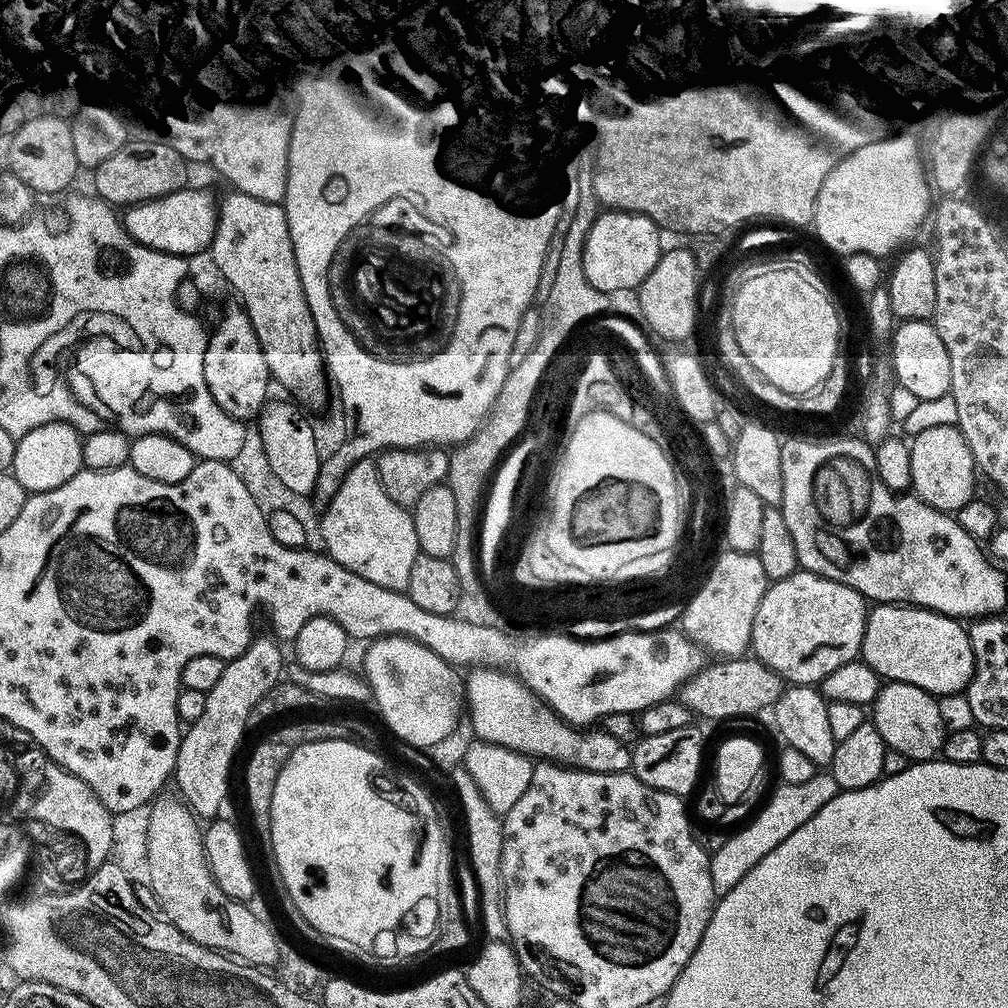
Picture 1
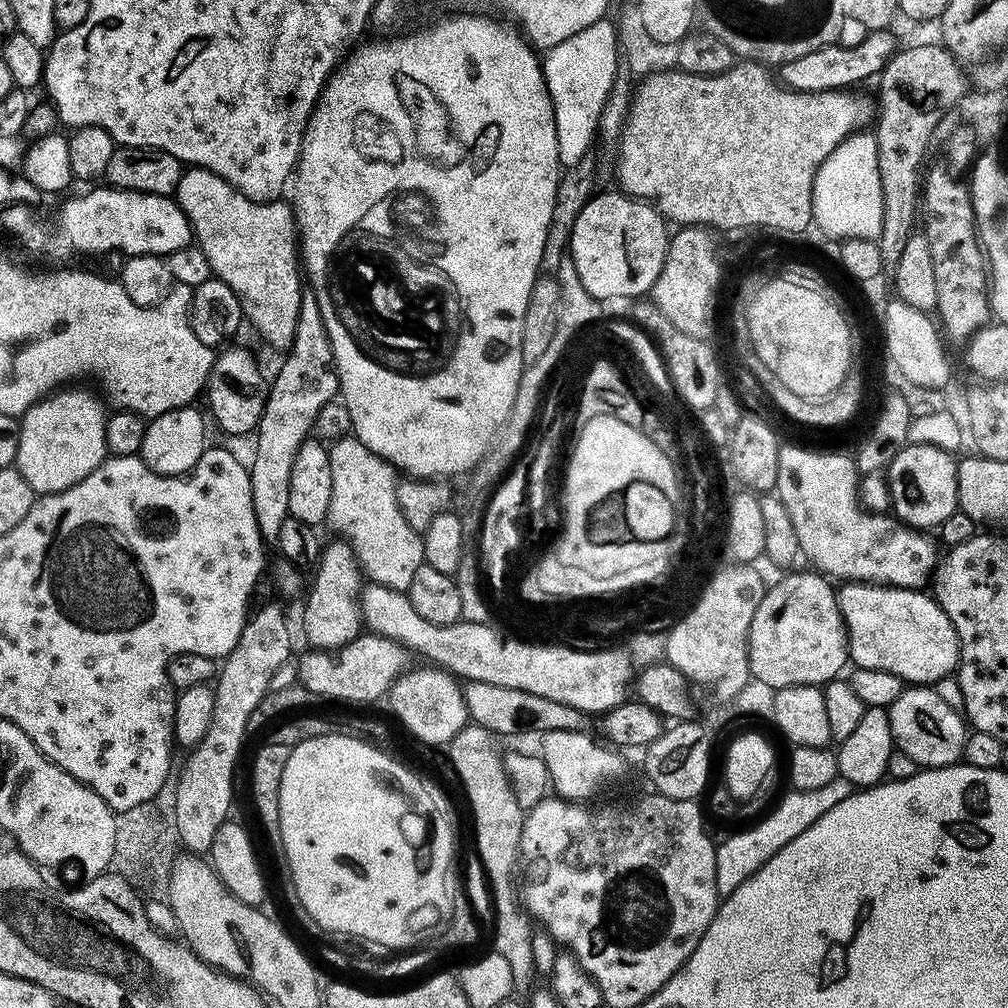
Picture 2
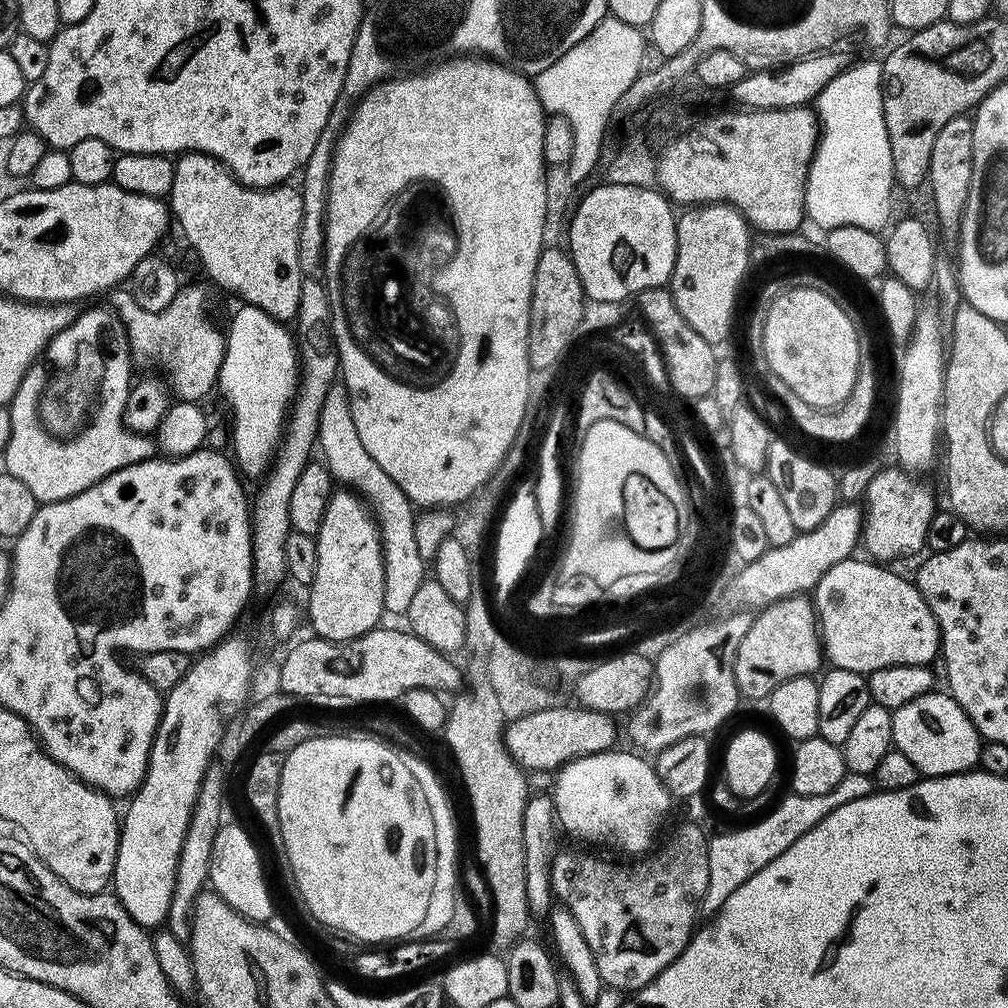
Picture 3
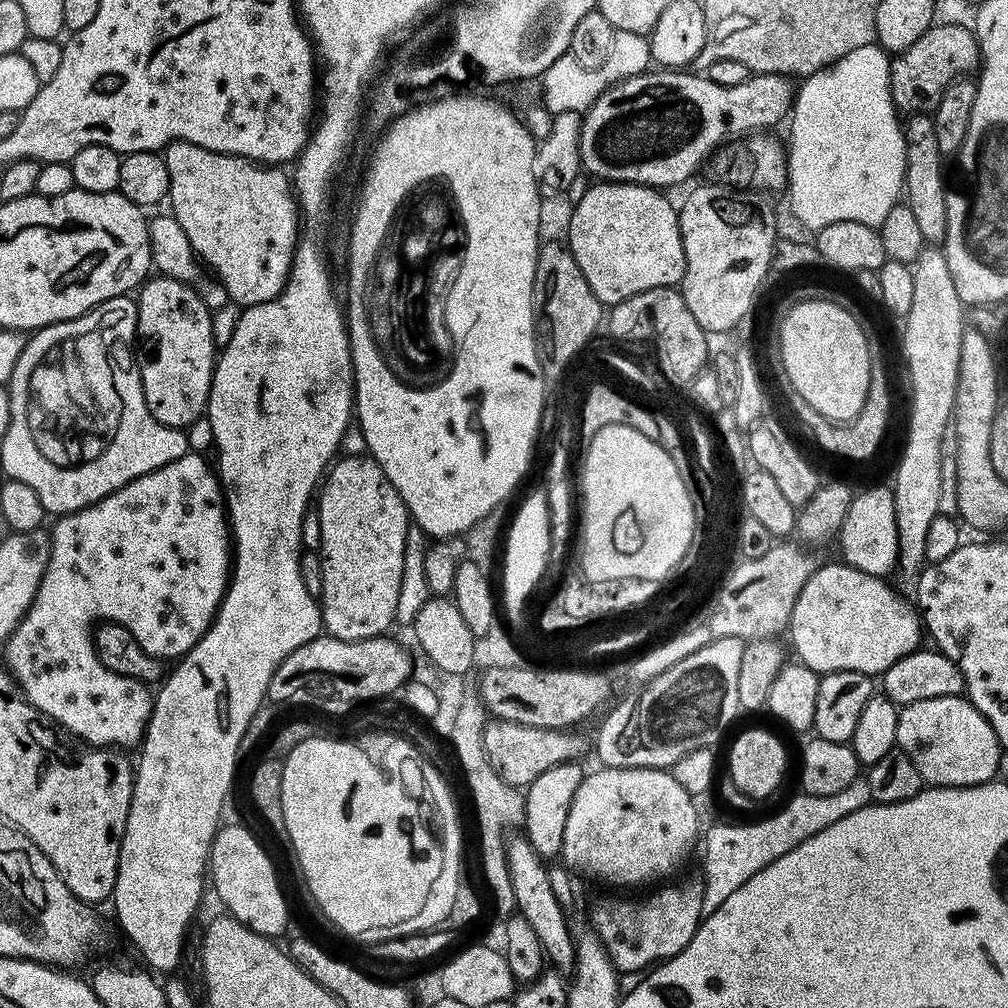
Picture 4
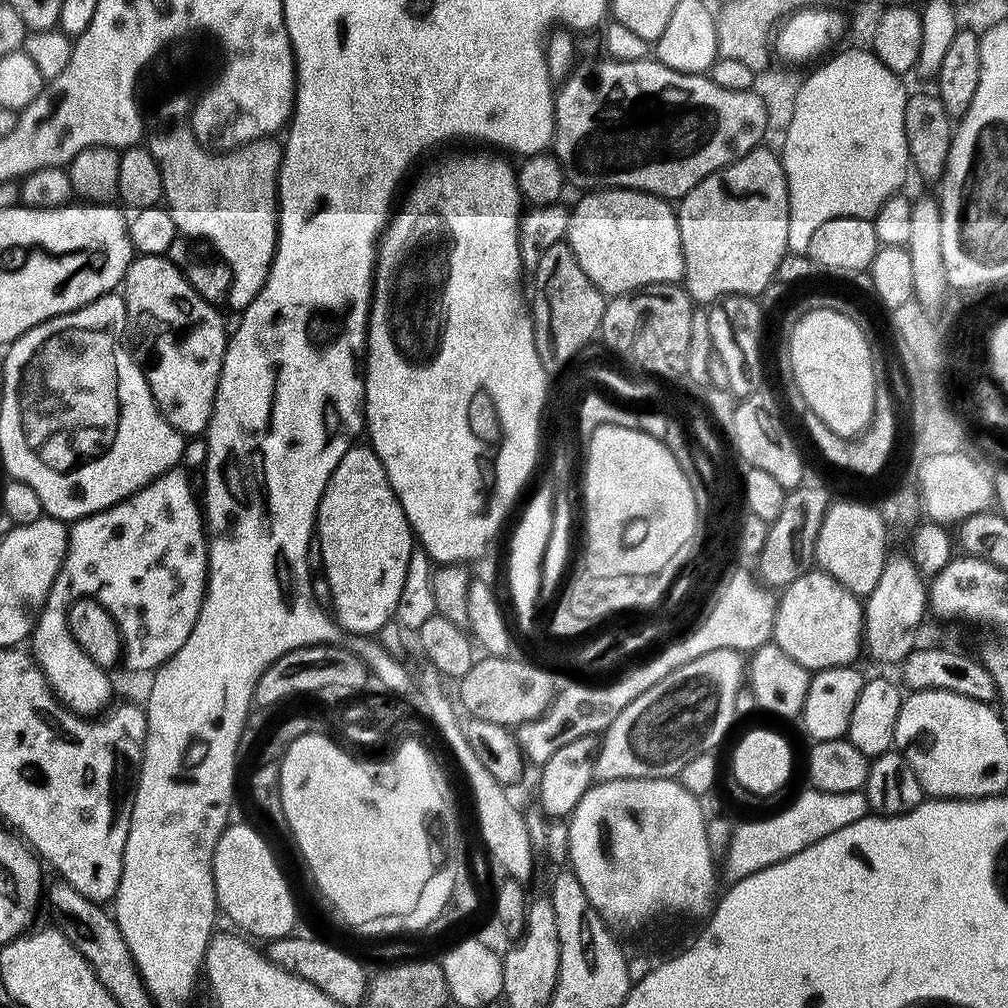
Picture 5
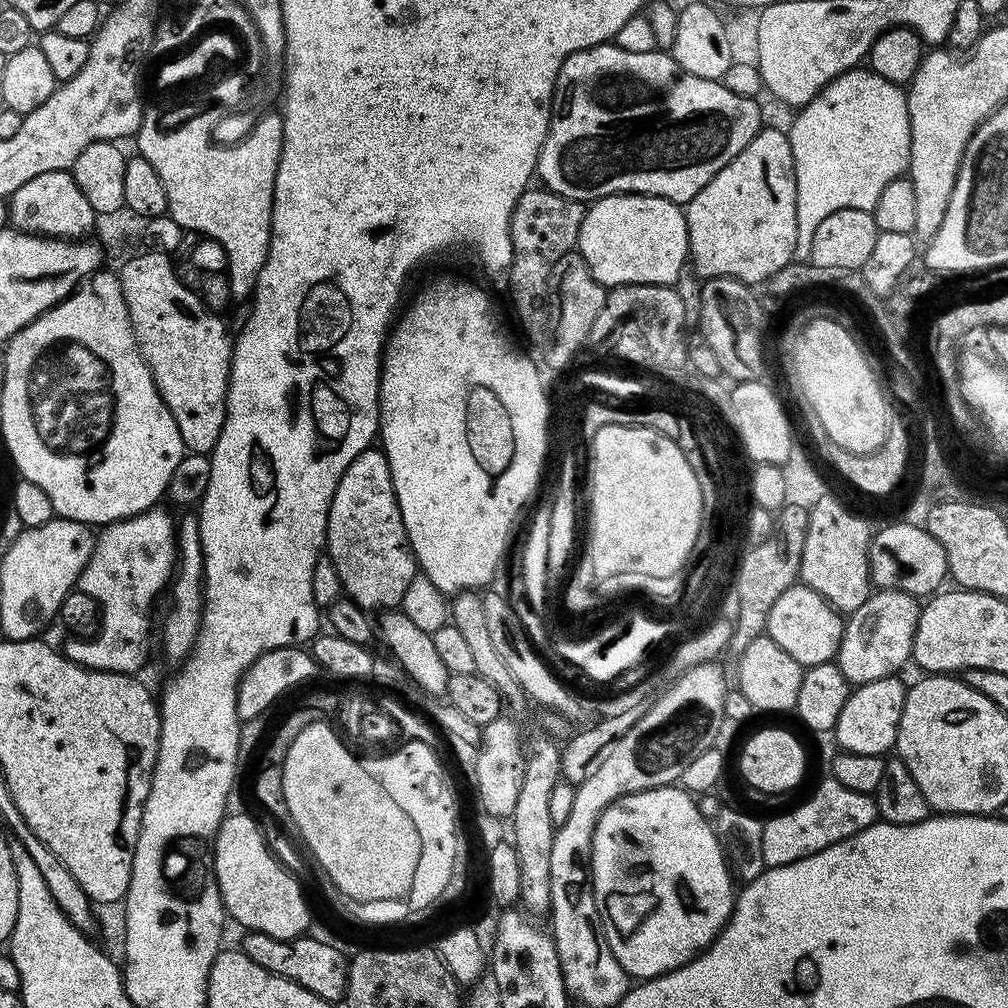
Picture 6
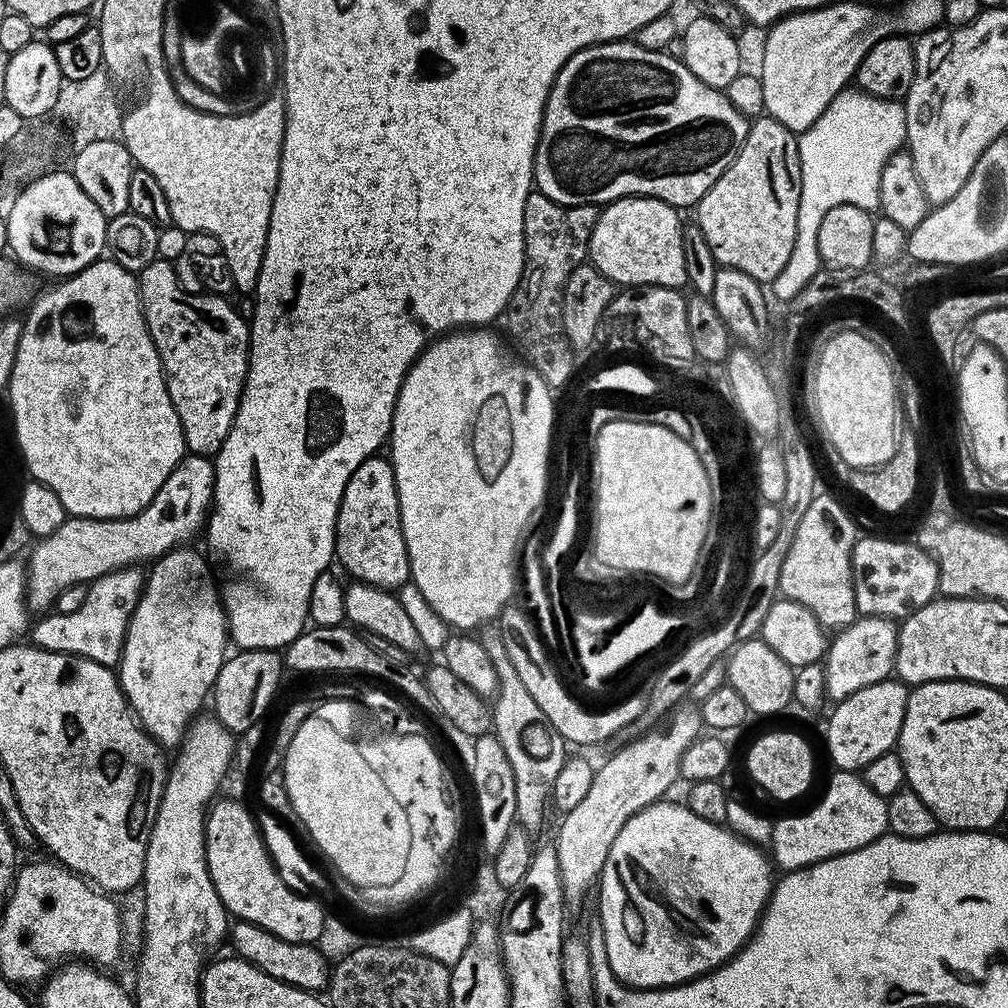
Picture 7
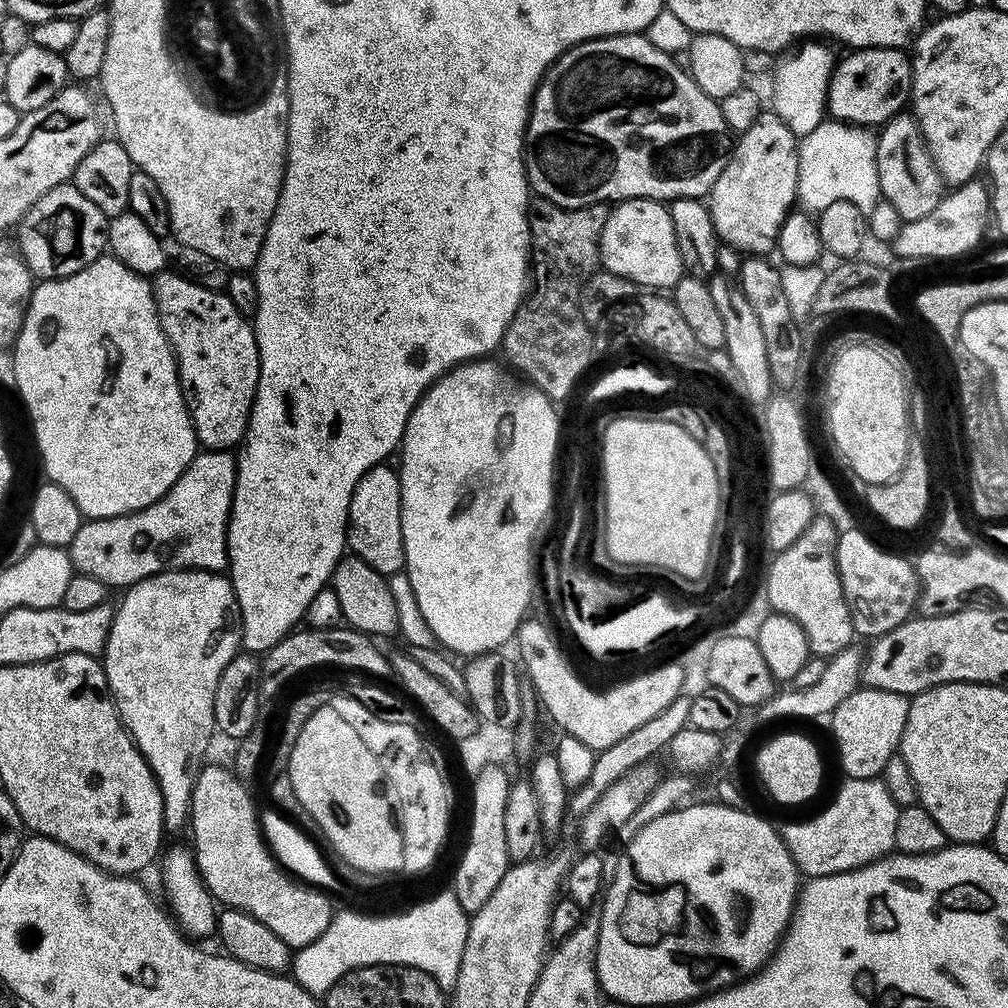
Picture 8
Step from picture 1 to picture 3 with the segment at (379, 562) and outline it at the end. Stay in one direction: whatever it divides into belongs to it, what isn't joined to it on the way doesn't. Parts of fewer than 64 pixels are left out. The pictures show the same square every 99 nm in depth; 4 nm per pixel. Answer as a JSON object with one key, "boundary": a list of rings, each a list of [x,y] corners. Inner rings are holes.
{"boundary":[[[343,383],[333,384],[326,394],[326,402],[322,402],[322,414],[318,418],[318,430],[320,431],[318,452],[319,455],[320,452],[324,455],[322,463],[331,472],[333,481],[340,483],[341,480],[344,483],[341,485],[351,486],[355,489],[370,505],[371,511],[379,523],[380,541],[384,544],[384,611],[388,614],[391,612],[407,614],[418,586],[422,586],[422,582],[426,579],[426,562],[422,558],[422,554],[418,554],[418,546],[414,542],[414,522],[417,518],[414,505],[407,496],[401,493],[394,478],[390,478],[390,474],[386,474],[386,470],[382,470],[382,466],[378,466],[378,462],[374,462],[374,458],[370,458],[366,446],[362,446],[362,438],[358,438],[358,426],[354,426],[348,391],[344,388]]]}

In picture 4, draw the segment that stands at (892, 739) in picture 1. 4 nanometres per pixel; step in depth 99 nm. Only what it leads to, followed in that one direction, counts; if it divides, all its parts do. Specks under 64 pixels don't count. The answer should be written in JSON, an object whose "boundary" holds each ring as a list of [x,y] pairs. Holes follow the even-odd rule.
{"boundary":[[[964,696],[926,698],[899,709],[898,748],[917,767],[923,783],[933,788],[965,788],[997,779],[1001,746],[990,722]]]}

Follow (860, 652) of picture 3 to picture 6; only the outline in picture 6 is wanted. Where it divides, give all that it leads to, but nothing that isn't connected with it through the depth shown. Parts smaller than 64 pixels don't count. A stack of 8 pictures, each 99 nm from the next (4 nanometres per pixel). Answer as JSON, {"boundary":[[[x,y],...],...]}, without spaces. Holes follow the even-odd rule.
{"boundary":[[[797,582],[785,590],[770,608],[766,635],[790,658],[805,666],[826,663],[837,659],[837,652],[843,638],[845,621],[827,600],[823,600],[812,588]]]}

